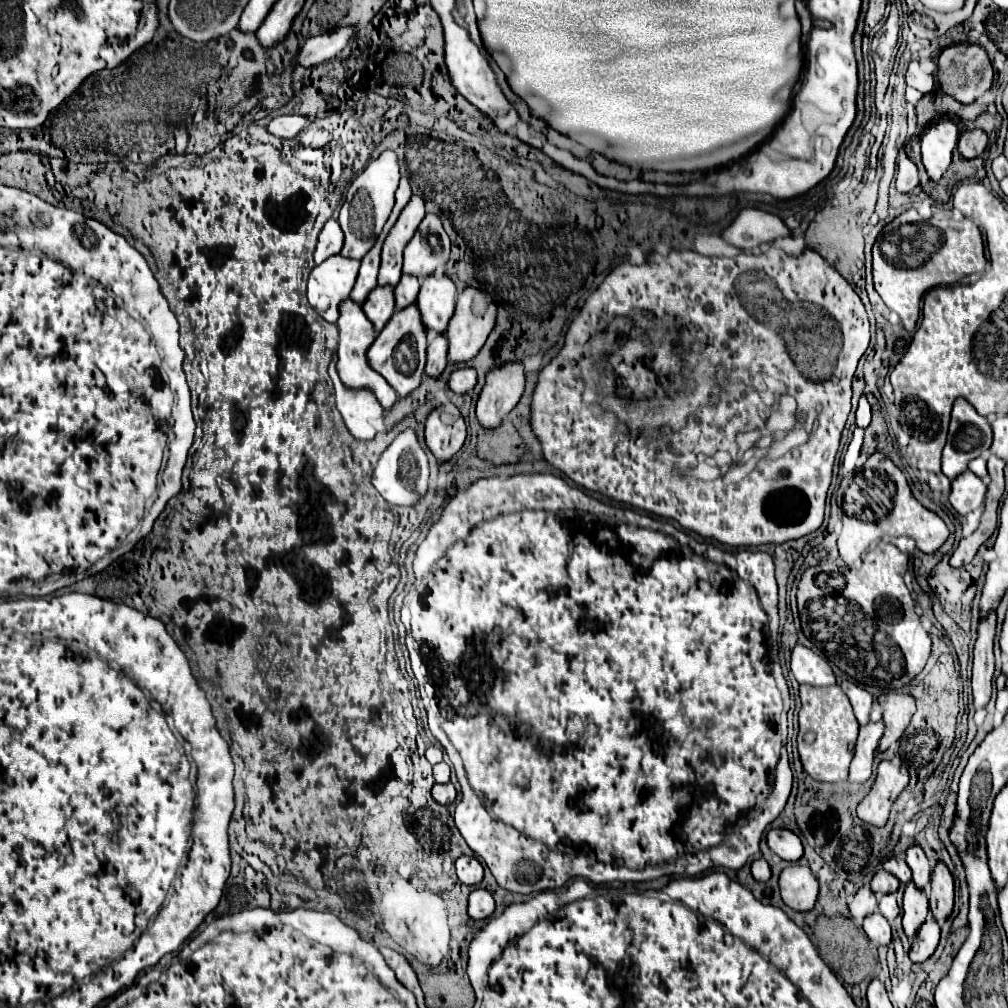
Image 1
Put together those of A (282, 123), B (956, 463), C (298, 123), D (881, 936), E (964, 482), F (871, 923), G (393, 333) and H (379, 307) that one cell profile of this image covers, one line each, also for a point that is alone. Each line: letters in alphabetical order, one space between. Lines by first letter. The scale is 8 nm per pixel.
A C
B
D F
E
G
H

